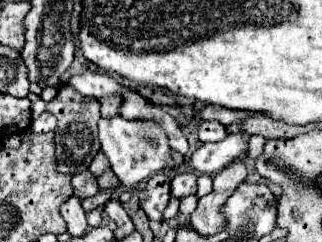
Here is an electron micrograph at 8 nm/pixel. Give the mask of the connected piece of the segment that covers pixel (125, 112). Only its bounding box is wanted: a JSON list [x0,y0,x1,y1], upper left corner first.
[119,87,187,155]

